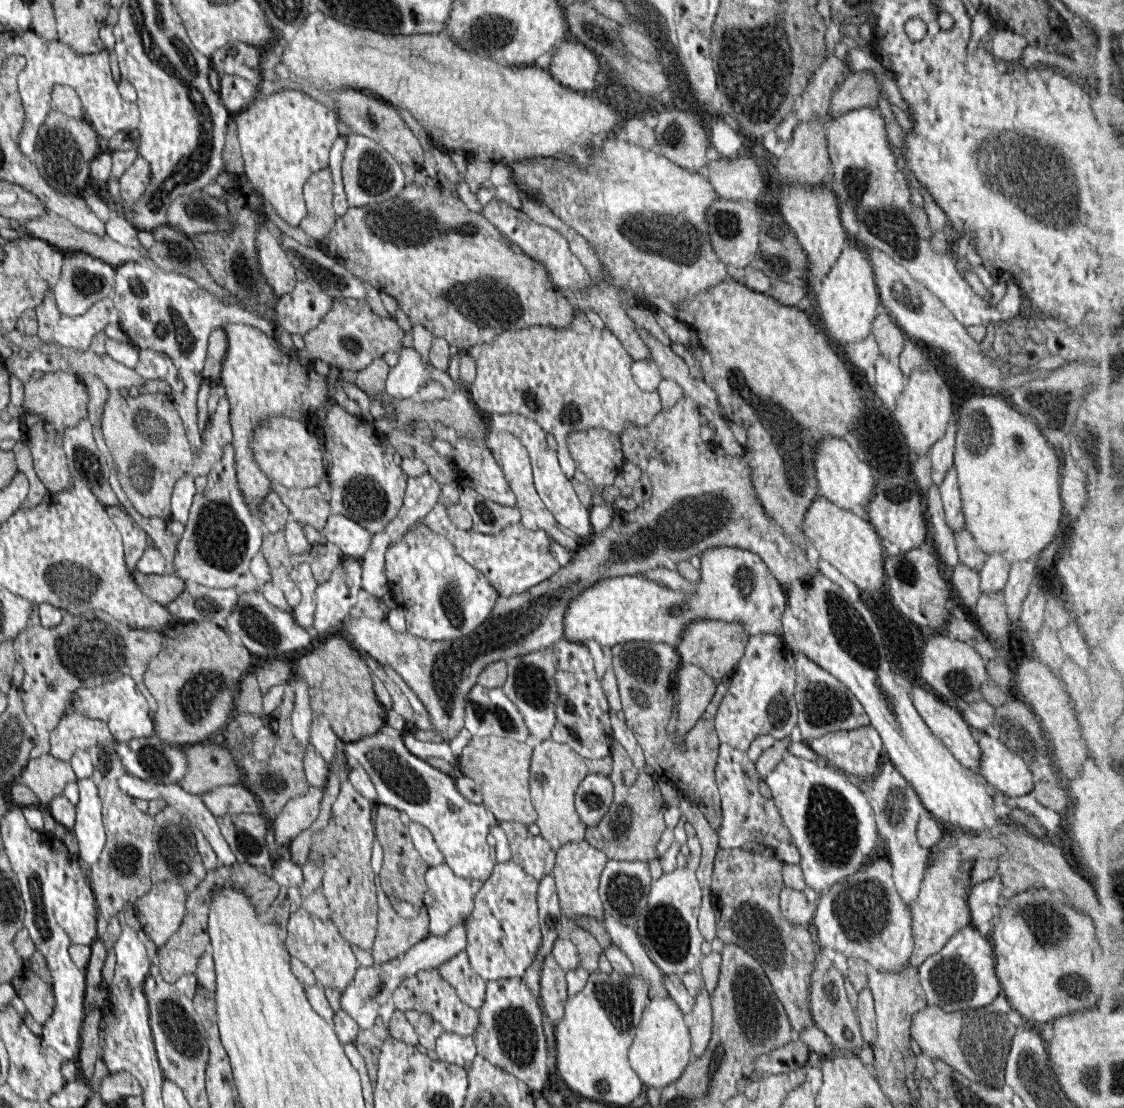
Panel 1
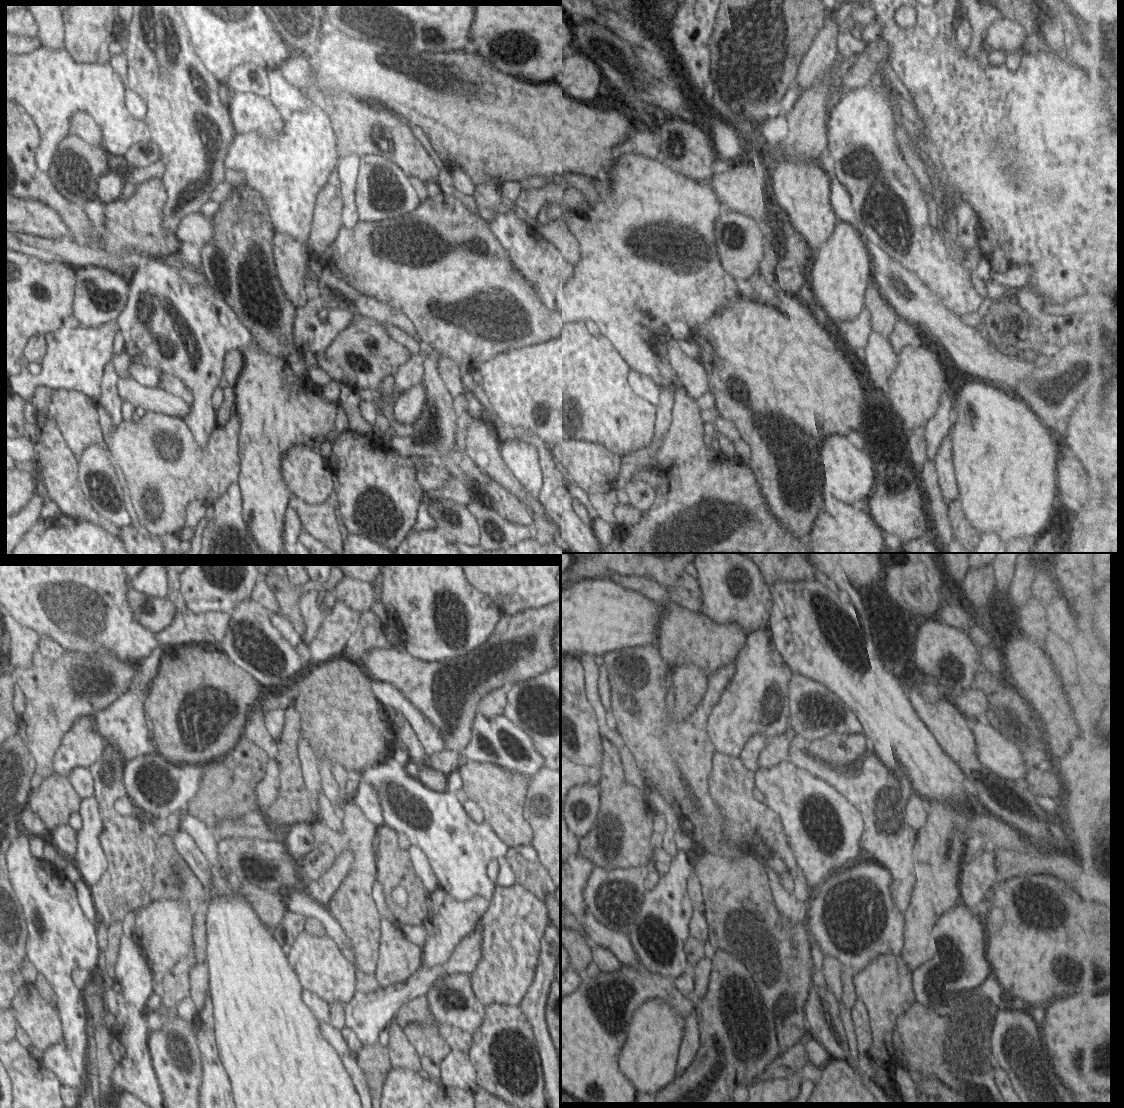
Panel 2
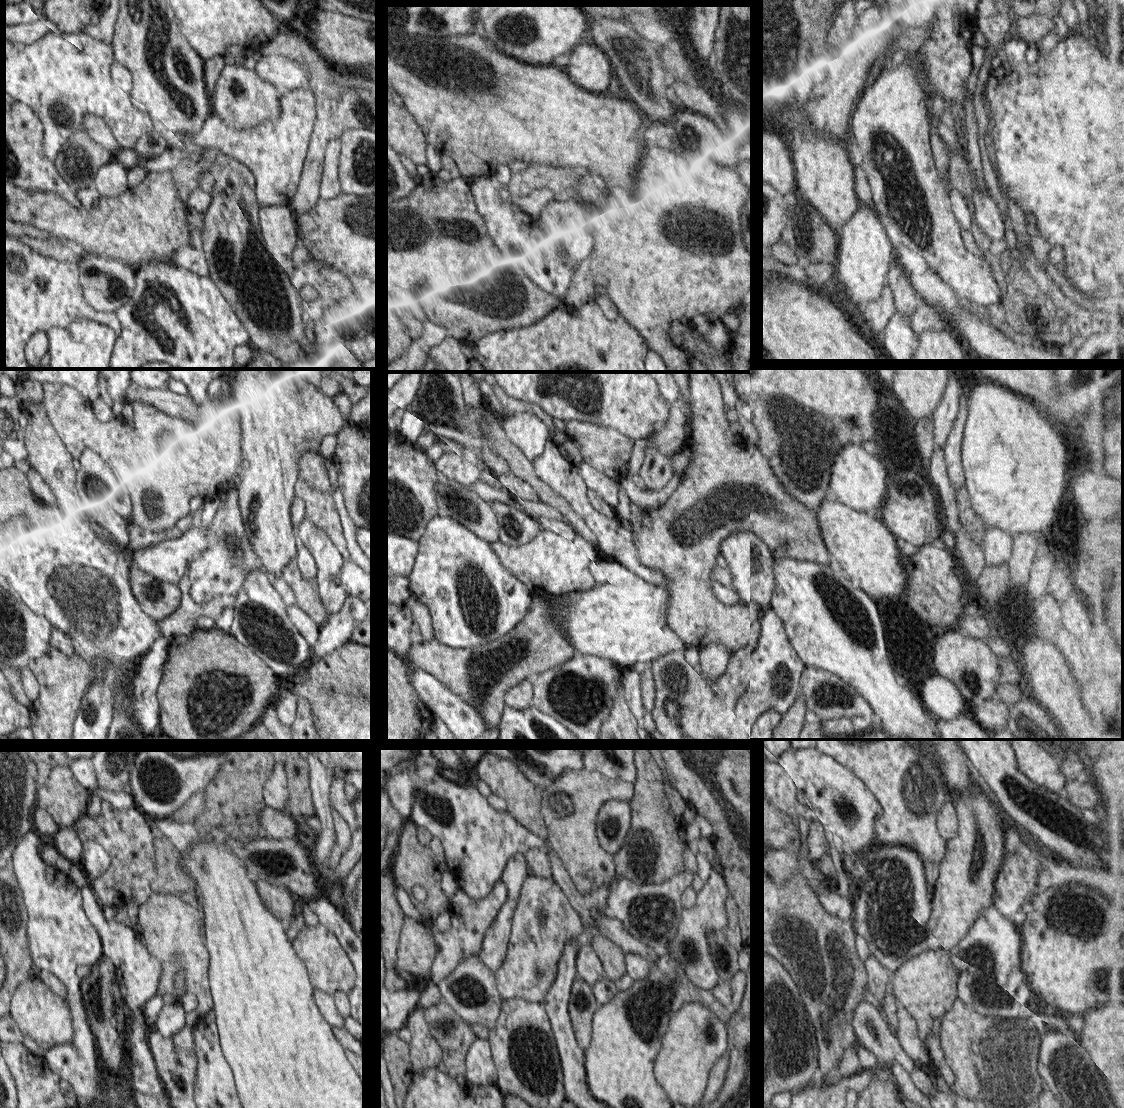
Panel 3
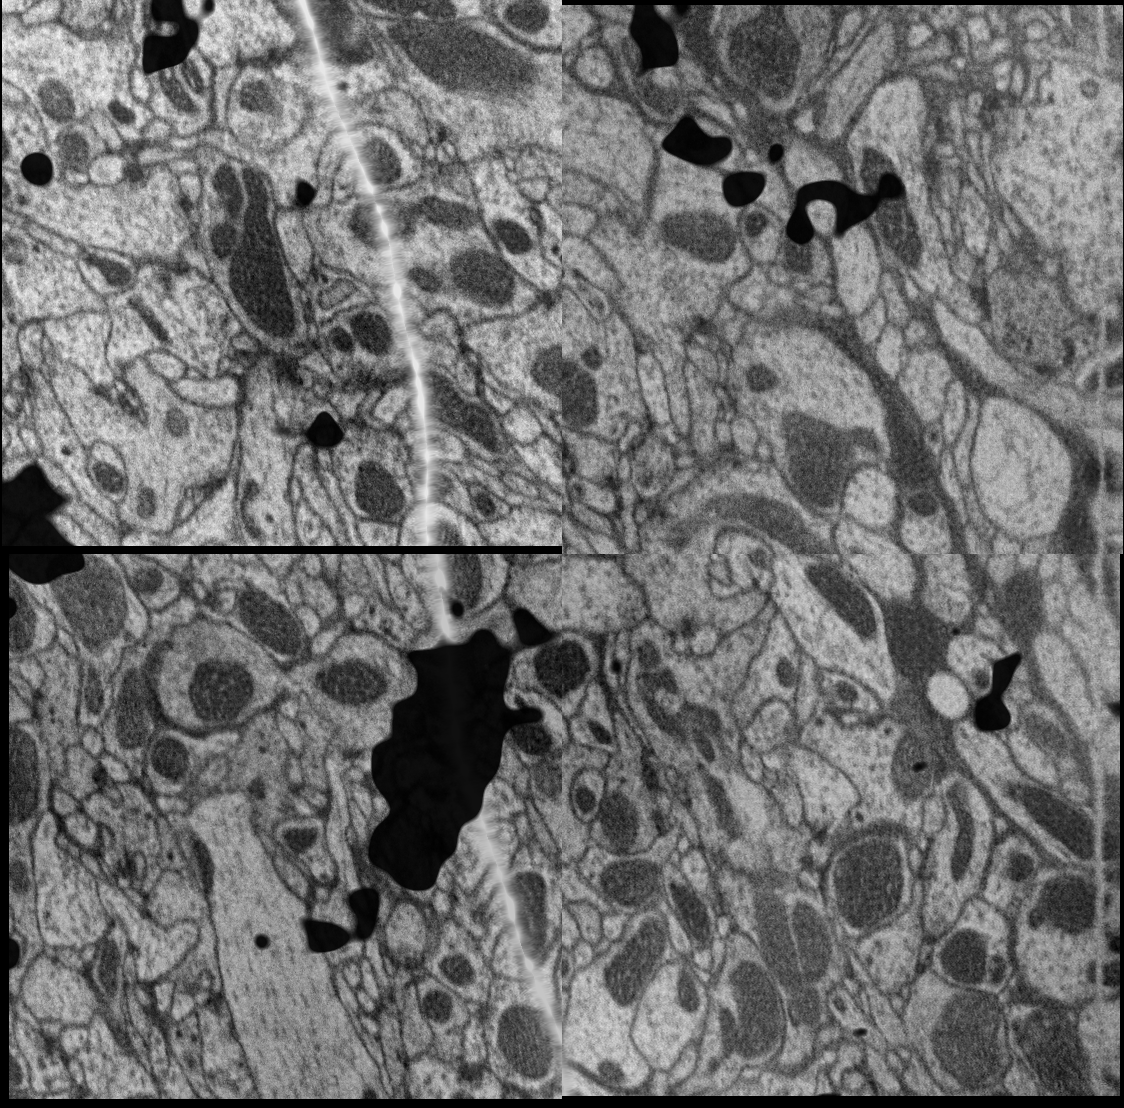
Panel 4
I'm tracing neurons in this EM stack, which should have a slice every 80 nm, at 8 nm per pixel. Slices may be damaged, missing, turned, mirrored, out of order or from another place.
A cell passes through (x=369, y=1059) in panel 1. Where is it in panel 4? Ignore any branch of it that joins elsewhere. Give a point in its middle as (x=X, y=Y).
(x=390, y=1037)

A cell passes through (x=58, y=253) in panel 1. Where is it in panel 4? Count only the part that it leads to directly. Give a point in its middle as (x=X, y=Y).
(x=43, y=283)

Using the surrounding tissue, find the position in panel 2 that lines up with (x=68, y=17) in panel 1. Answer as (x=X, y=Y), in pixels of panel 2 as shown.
(x=77, y=34)

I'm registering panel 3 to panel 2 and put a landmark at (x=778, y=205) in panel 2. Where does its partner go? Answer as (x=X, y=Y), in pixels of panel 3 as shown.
(x=797, y=196)

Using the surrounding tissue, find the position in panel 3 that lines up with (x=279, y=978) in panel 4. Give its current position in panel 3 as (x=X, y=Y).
(x=270, y=1001)

